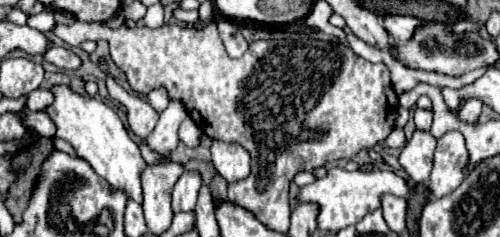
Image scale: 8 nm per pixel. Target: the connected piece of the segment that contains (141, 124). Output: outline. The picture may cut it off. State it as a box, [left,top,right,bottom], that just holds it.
[100,64,158,138]

